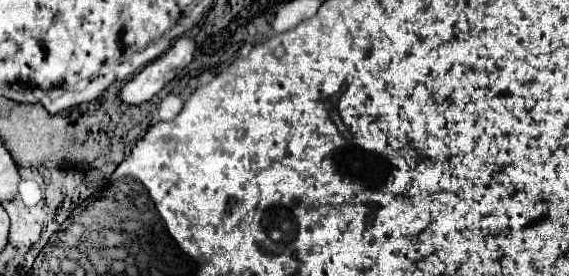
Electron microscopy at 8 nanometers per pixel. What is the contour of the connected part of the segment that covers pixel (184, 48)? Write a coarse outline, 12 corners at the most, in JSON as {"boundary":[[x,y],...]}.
{"boundary":[[189,36],[149,62],[121,88],[135,106],[161,92],[195,54]]}

